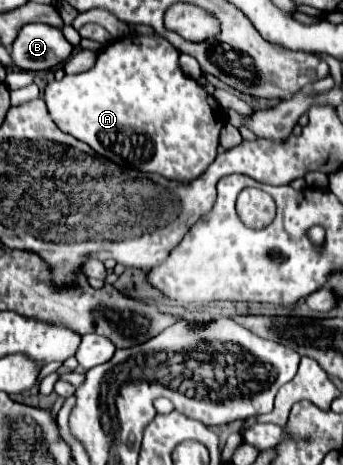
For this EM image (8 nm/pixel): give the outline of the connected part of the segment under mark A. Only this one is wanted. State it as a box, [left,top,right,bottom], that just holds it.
[44,35,226,181]

